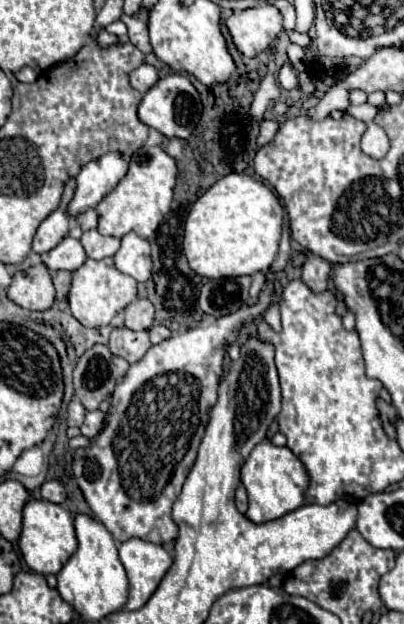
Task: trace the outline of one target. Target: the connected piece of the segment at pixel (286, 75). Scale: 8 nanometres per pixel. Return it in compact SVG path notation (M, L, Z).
M287 61L287 63L281 65L277 79L279 79L279 85L281 85L283 89L291 91L291 89L295 89L295 87L299 85L299 71L293 67L293 63Z

